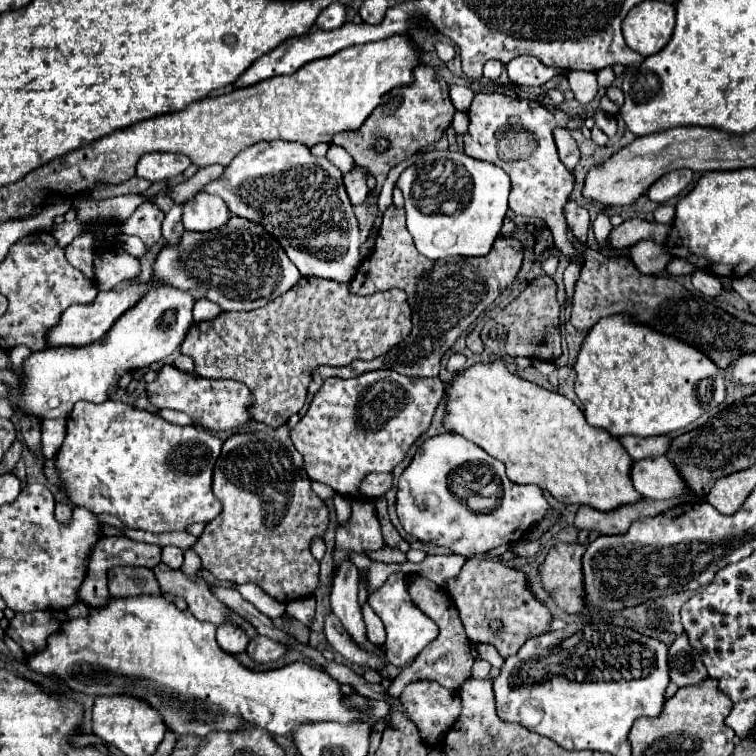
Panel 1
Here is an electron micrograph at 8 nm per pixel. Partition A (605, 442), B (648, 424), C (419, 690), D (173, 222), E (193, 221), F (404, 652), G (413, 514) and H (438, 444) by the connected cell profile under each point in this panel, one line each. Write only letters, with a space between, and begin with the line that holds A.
A
B
C
D
E
F
G H

